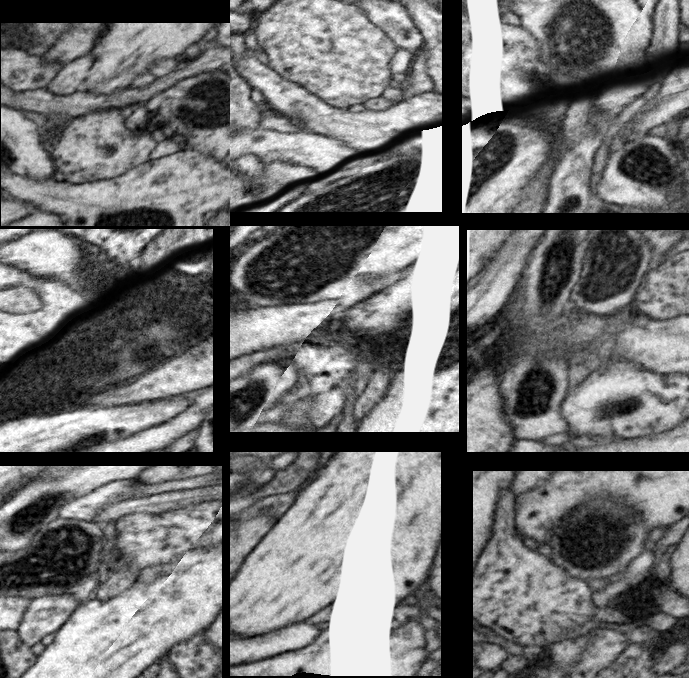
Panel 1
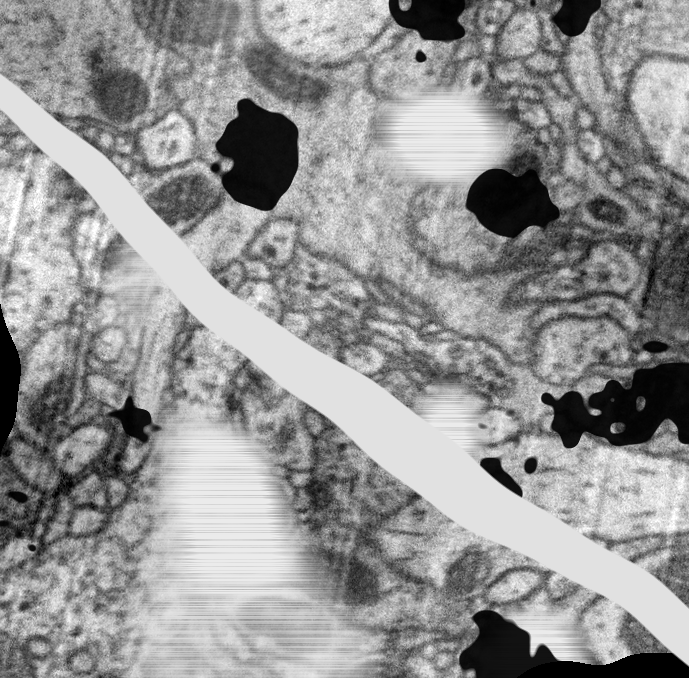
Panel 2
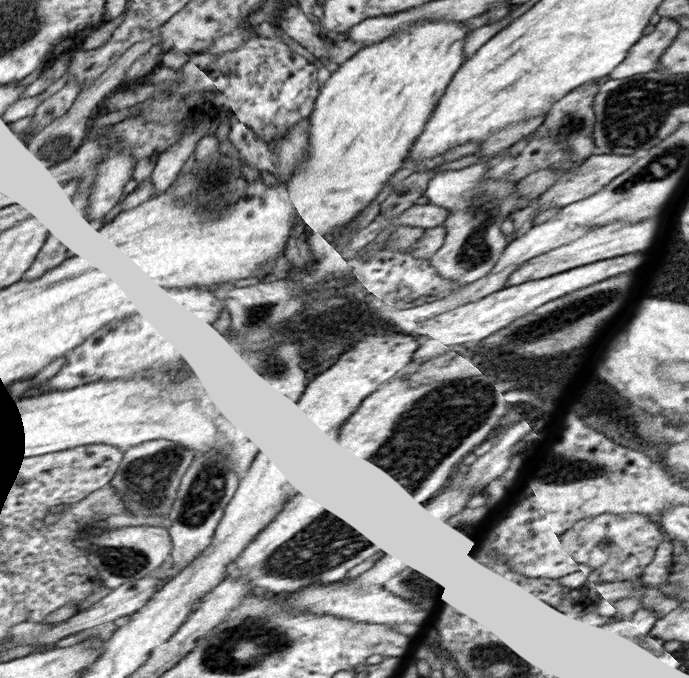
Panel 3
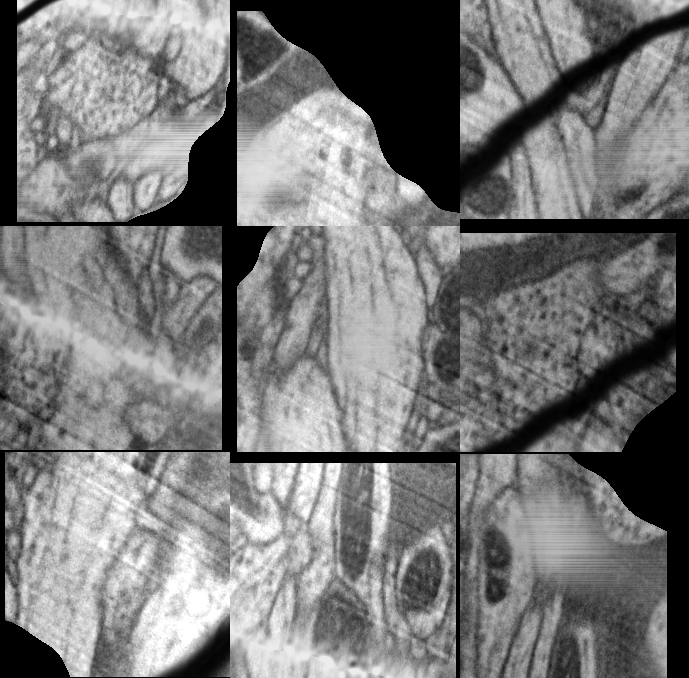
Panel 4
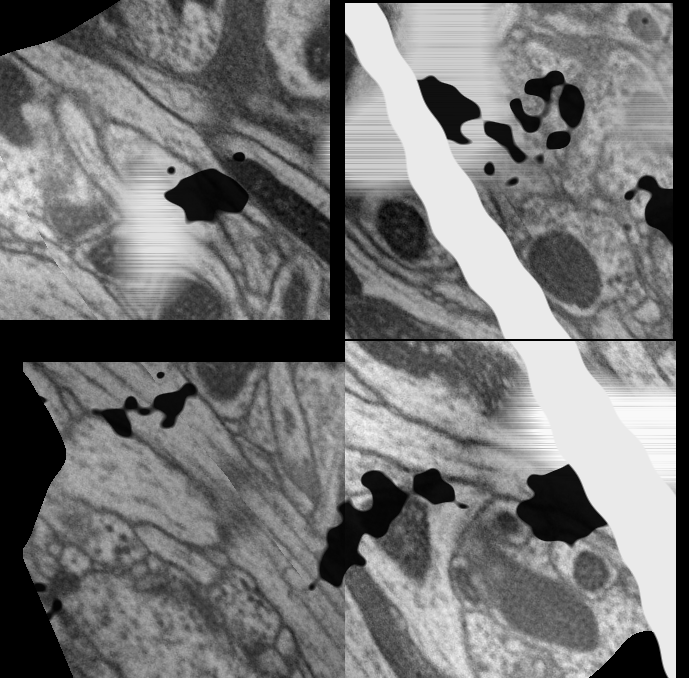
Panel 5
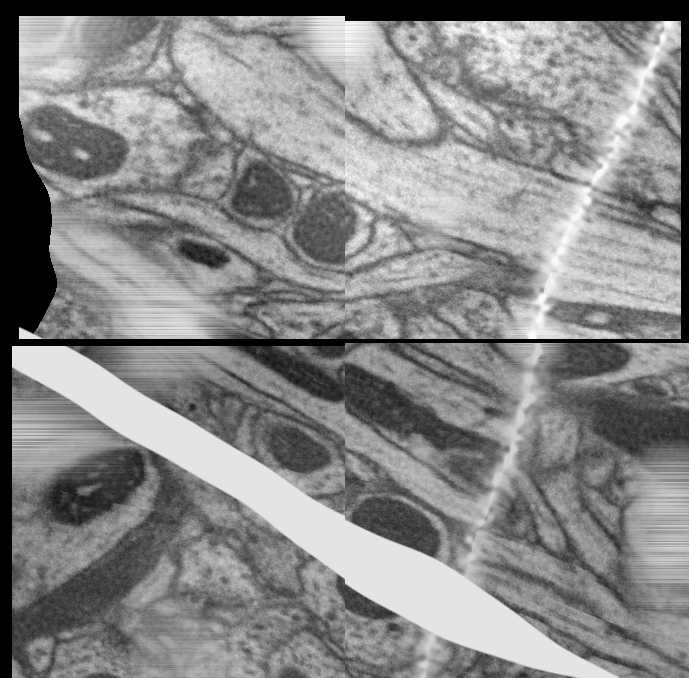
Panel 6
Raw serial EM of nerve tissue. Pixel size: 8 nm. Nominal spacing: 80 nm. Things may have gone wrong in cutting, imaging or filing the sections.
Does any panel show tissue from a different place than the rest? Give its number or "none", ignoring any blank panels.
2

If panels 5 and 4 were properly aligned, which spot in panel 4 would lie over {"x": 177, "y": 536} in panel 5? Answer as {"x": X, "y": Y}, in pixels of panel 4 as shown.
{"x": 30, "y": 260}

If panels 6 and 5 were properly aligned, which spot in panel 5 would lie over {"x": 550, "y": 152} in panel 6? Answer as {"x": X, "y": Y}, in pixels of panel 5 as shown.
{"x": 267, "y": 631}

